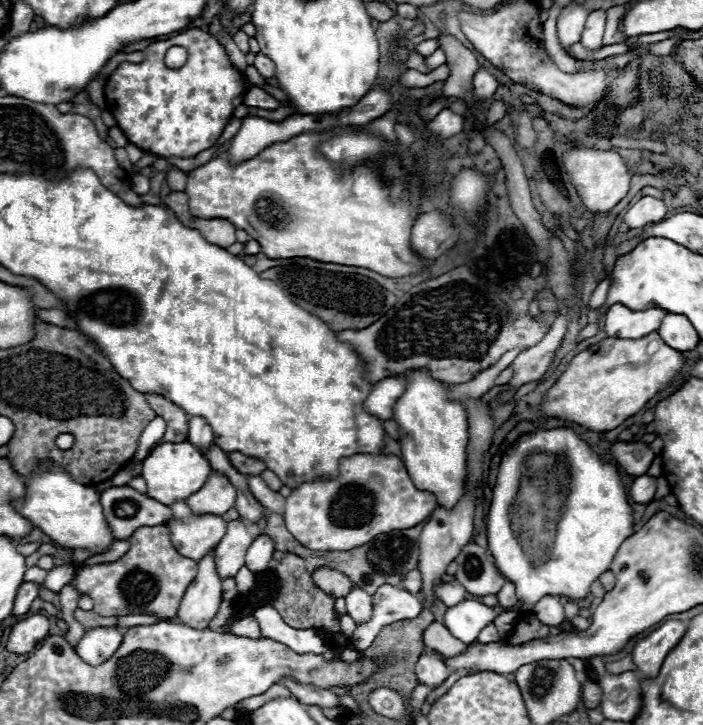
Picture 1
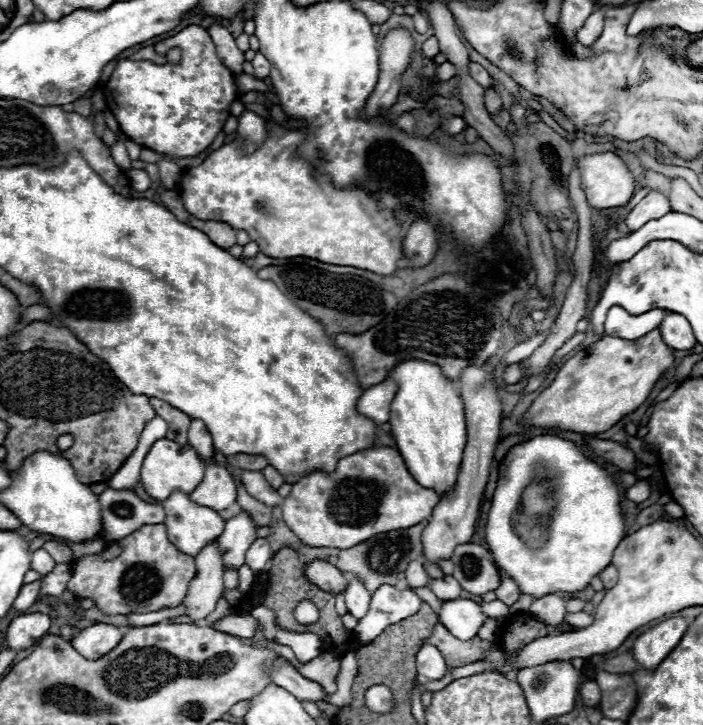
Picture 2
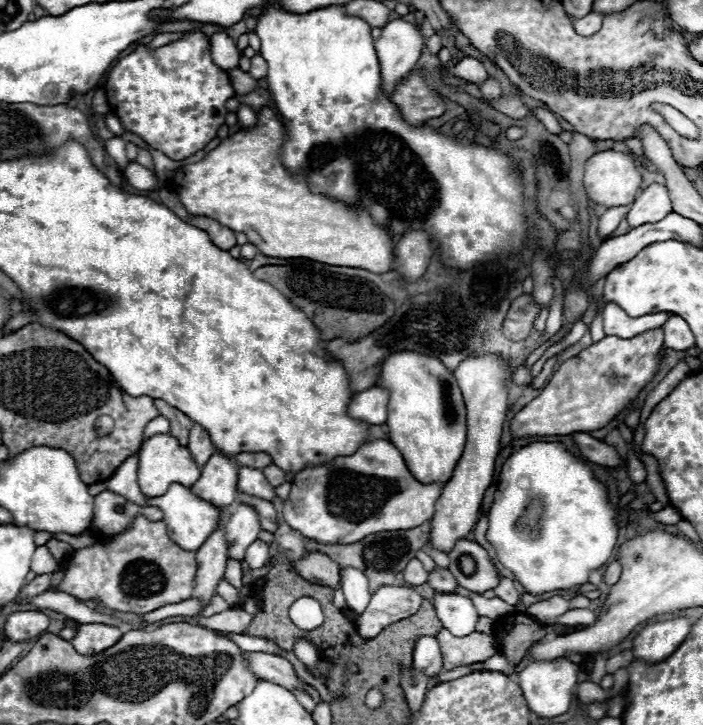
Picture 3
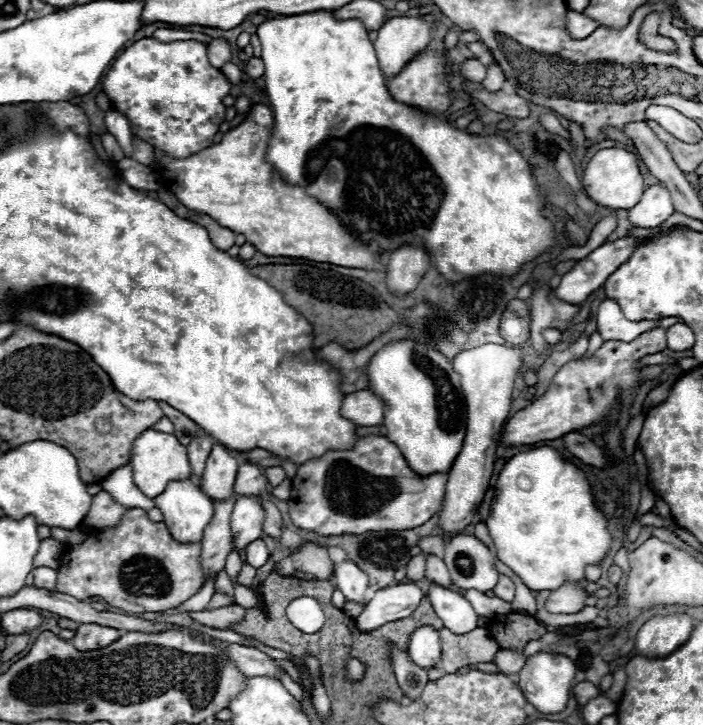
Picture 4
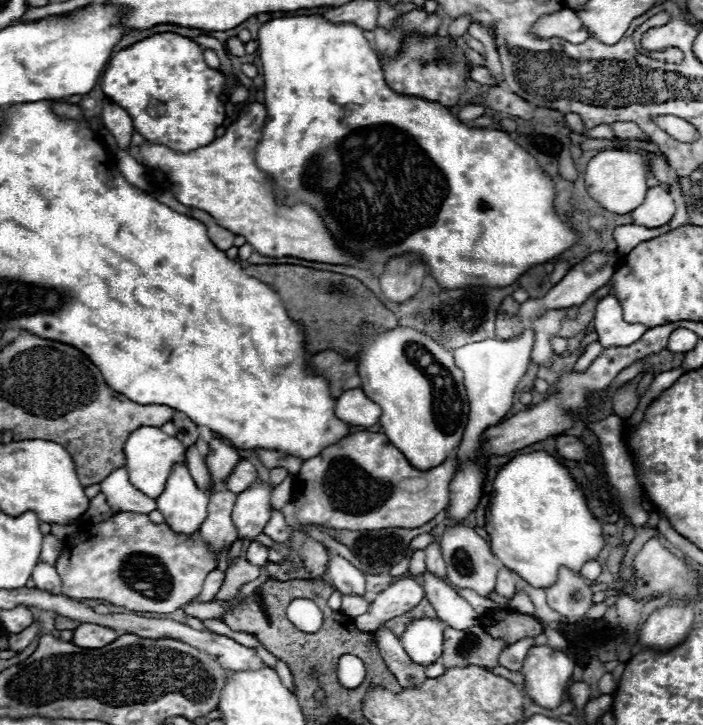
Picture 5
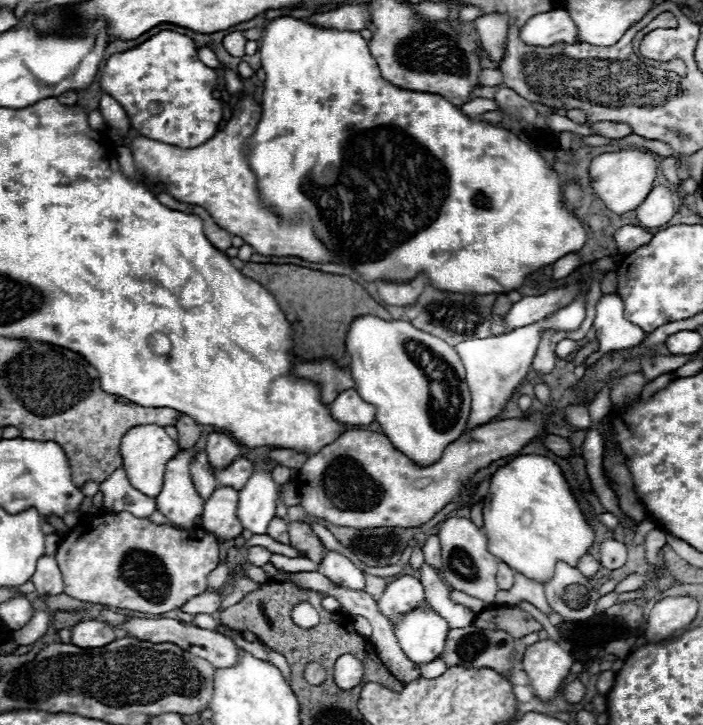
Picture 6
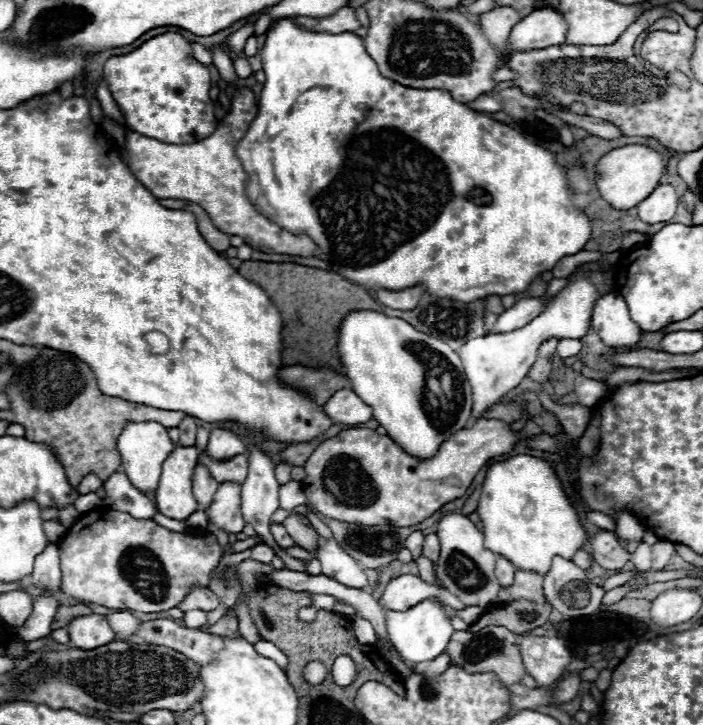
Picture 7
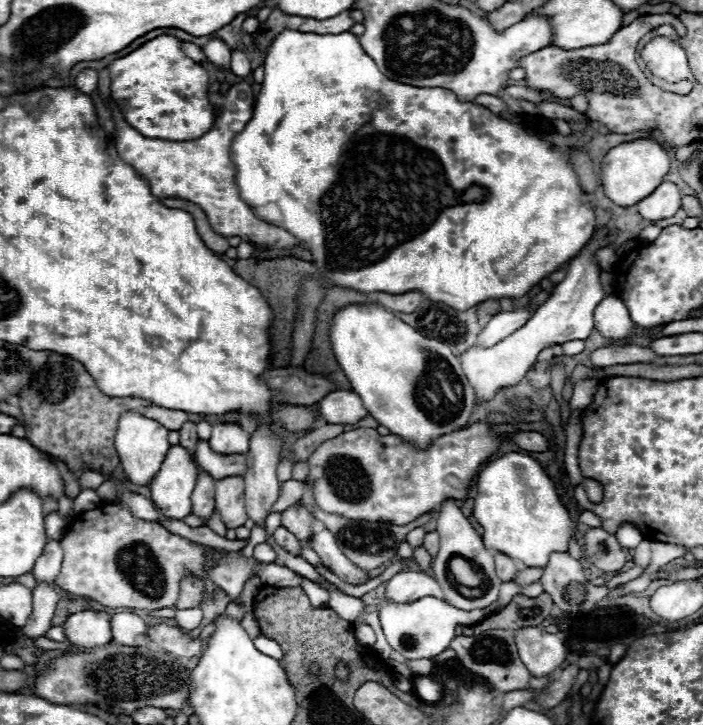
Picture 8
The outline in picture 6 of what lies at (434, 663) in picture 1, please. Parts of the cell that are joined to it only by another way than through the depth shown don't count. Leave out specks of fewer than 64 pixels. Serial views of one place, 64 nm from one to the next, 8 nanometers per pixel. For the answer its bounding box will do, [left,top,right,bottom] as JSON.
[394,608,448,664]

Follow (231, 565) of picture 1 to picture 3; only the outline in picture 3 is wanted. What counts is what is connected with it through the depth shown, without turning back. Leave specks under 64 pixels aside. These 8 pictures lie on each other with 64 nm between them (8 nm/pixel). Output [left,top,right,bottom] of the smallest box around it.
[226,504,260,560]

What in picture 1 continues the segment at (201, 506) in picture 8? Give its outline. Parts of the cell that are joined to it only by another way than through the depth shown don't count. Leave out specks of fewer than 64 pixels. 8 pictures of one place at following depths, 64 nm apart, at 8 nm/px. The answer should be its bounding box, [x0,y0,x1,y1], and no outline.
[188,416,214,452]

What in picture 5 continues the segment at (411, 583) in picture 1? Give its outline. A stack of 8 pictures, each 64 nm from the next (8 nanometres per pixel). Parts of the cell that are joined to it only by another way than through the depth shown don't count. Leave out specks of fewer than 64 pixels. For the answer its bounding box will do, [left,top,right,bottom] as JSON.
[410,550,426,574]

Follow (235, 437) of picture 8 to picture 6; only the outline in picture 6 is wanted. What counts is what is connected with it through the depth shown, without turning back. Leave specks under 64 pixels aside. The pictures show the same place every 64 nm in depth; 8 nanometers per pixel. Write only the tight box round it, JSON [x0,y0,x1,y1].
[206,432,242,468]

